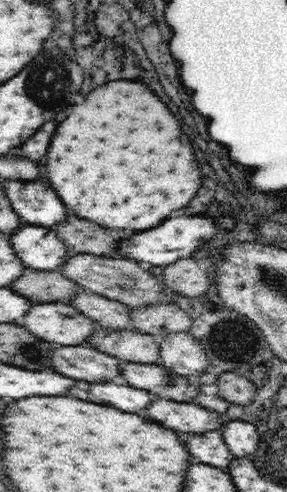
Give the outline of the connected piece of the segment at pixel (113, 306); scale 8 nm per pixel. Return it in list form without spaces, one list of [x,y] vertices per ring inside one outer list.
[[[81,289],[74,294],[70,304],[99,323],[104,330],[131,328],[128,306],[122,302]]]

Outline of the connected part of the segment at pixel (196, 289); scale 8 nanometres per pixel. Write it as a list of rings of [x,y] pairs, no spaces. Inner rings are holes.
[[[180,258],[162,268],[164,268],[163,283],[172,288],[173,292],[180,292],[188,298],[204,294],[210,286],[208,273],[202,268],[201,262],[194,258]]]

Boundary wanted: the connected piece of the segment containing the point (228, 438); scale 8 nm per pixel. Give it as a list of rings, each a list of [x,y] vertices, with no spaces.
[[[232,420],[222,426],[222,436],[230,452],[236,457],[254,456],[258,452],[258,430],[254,424]]]

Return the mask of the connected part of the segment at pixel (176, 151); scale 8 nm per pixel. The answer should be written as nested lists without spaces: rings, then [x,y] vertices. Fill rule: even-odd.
[[[122,80],[94,88],[86,96],[84,104],[74,106],[74,112],[70,112],[68,118],[58,126],[48,146],[48,178],[60,200],[68,208],[76,210],[80,218],[88,218],[114,230],[148,230],[162,224],[170,212],[184,208],[192,200],[192,196],[198,192],[202,174],[198,162],[192,162],[192,148],[180,128],[180,122],[166,108],[166,104],[152,94],[148,86]]]

